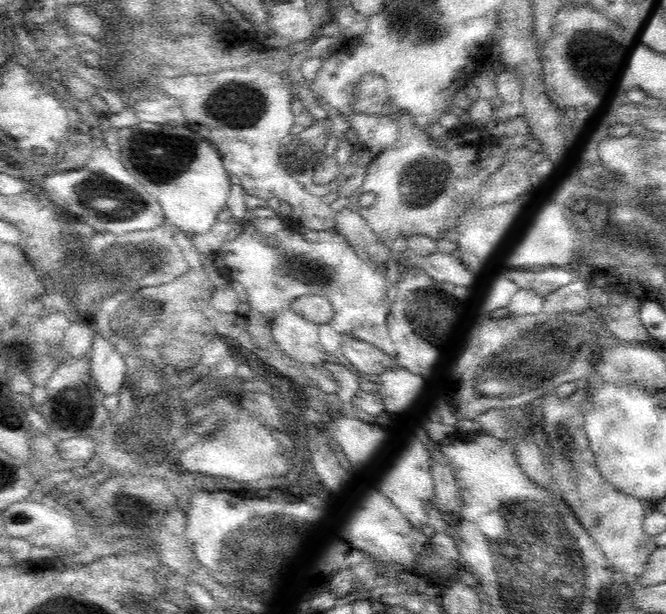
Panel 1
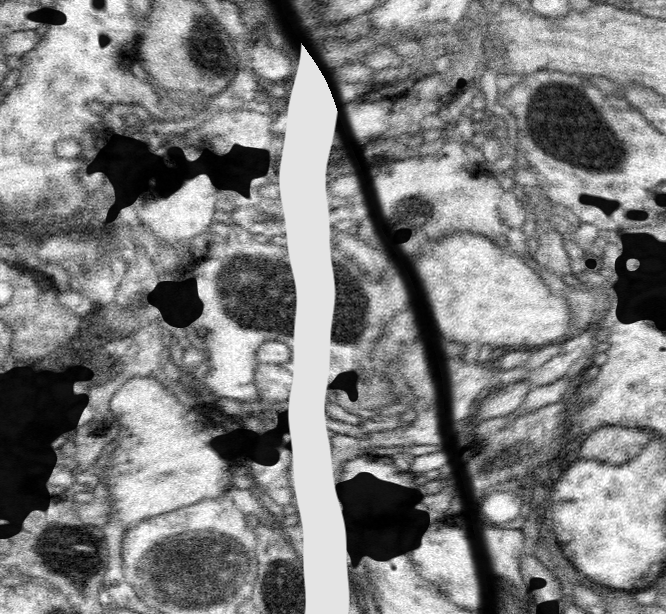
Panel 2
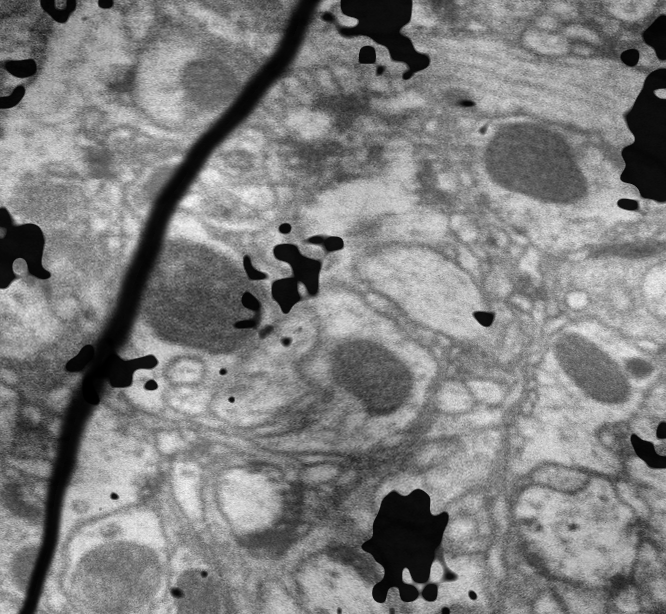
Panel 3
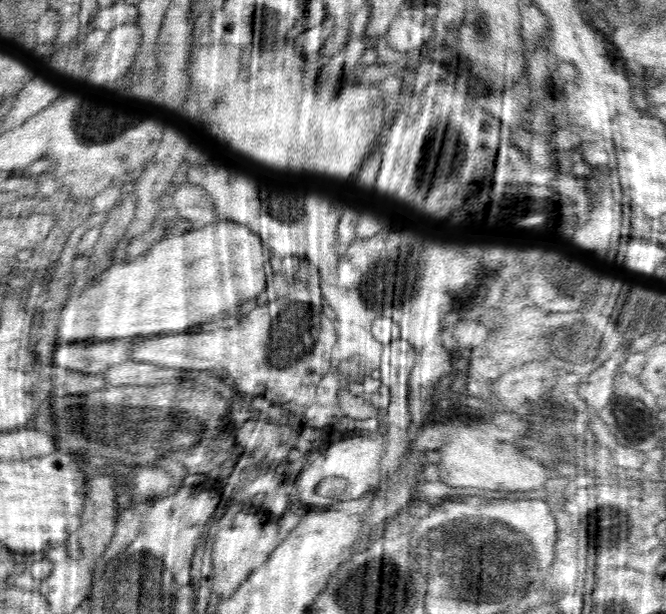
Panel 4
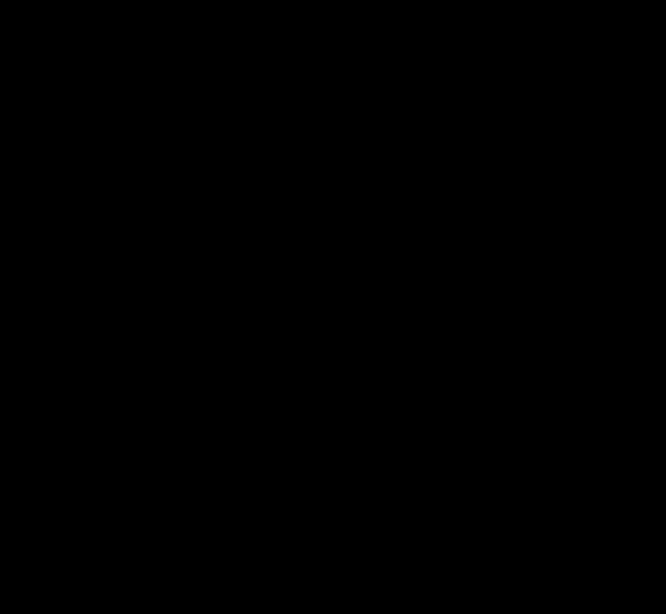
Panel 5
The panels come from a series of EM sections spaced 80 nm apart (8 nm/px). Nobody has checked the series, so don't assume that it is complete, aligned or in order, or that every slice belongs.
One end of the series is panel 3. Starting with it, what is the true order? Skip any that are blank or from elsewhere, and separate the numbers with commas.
3, 2, 4, 1

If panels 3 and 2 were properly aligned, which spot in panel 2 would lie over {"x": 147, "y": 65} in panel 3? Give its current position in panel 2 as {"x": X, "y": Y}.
{"x": 152, "y": 33}

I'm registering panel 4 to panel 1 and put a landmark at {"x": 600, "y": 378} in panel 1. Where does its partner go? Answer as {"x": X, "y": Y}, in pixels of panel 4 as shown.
{"x": 49, "y": 458}

